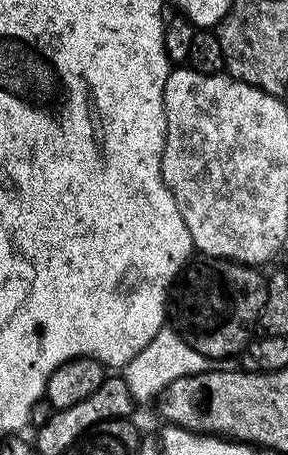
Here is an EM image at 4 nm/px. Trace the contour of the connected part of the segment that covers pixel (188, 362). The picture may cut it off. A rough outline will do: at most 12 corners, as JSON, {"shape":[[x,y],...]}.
{"shape":[[174,327],[156,329],[123,379],[132,399],[156,399],[177,378],[240,369],[211,359]]}

